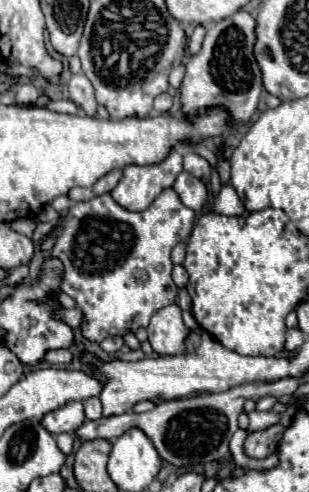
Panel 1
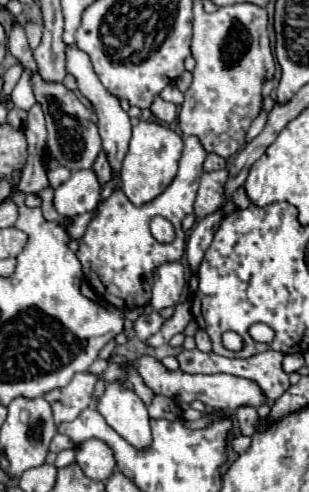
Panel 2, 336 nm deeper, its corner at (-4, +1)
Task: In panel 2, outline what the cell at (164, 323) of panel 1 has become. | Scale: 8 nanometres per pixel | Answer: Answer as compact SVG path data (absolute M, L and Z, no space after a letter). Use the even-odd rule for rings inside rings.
M163 263L161 267L155 269L151 307L155 311L161 311L165 307L177 305L183 289L185 289L183 265L181 263Z

